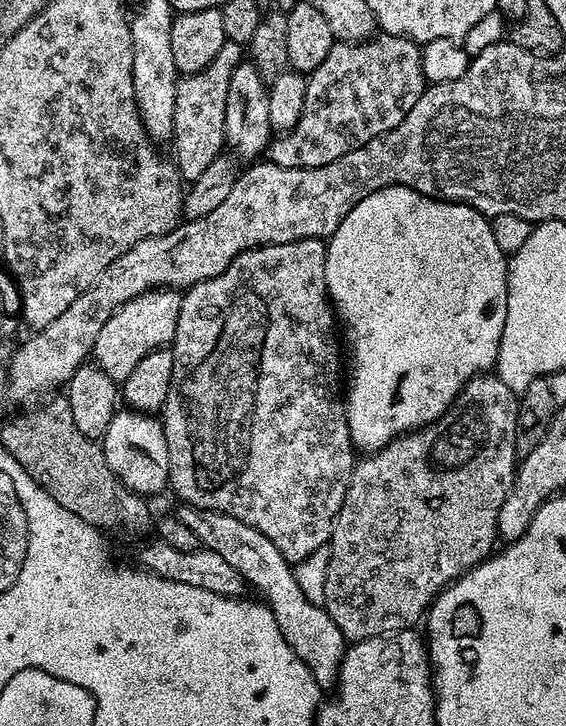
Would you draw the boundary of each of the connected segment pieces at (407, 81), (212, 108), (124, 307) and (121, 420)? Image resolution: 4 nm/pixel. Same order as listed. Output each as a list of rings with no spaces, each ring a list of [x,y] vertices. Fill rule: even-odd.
[[[376,34],[359,42],[333,44],[330,54],[326,54],[322,61],[322,66],[318,66],[318,70],[308,76],[306,103],[298,126],[269,141],[269,161],[287,168],[326,166],[342,158],[342,154],[359,148],[367,140],[394,130],[394,126],[398,126],[398,122],[402,122],[406,114],[410,114],[414,102],[418,102],[426,87],[420,50],[421,45],[414,40],[387,34]]]
[[[225,40],[222,50],[214,54],[214,62],[206,70],[198,70],[189,76],[181,75],[176,82],[174,98],[174,130],[170,147],[176,151],[174,163],[185,181],[191,182],[206,166],[225,151],[226,94],[230,94],[230,74],[242,63],[242,45]]]
[[[153,288],[150,292],[138,294],[138,298],[130,298],[130,302],[121,304],[102,326],[98,333],[98,342],[94,342],[92,356],[94,362],[110,378],[122,382],[130,378],[134,366],[146,358],[155,348],[171,345],[174,334],[178,330],[178,314],[182,296],[174,288]]]
[[[120,410],[102,437],[102,447],[106,462],[110,462],[110,470],[114,470],[117,478],[131,492],[138,492],[145,498],[152,498],[155,492],[169,487],[166,434],[163,423],[156,419],[152,414]]]

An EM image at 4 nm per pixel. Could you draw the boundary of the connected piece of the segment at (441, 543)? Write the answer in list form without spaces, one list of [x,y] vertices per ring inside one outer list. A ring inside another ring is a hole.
[[[495,374],[475,376],[472,381],[456,397],[452,406],[445,410],[433,424],[418,428],[415,432],[406,432],[388,443],[385,448],[357,459],[352,470],[352,477],[346,490],[346,498],[338,510],[336,520],[332,524],[332,538],[328,544],[330,558],[329,568],[325,572],[325,596],[323,607],[334,618],[334,626],[342,630],[345,641],[355,642],[371,636],[387,636],[390,632],[403,632],[421,623],[427,613],[428,605],[436,599],[437,594],[444,591],[463,576],[471,572],[481,560],[487,560],[493,551],[492,543],[497,543],[498,514],[502,510],[502,502],[506,502],[506,494],[510,494],[512,483],[516,477],[518,457],[516,455],[516,419],[518,418],[517,393],[506,386]]]

